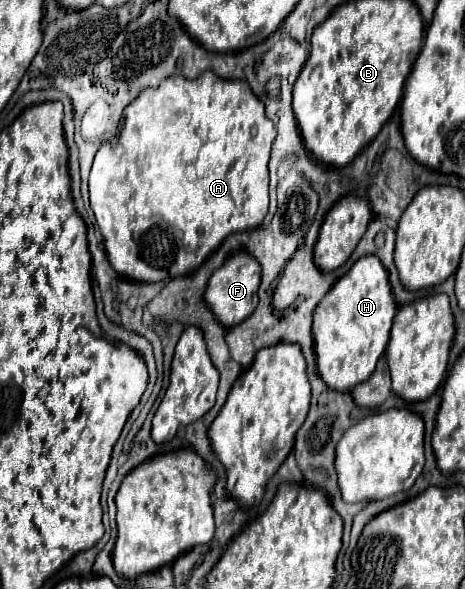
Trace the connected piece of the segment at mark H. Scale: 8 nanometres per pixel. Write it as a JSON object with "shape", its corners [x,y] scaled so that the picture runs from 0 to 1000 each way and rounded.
{"shape":[[[804,435],[774,438],[714,486],[714,492],[684,516],[671,550],[684,635],[701,655],[727,666],[748,666],[766,652],[796,642],[813,608],[830,594],[852,523],[834,465]]]}

